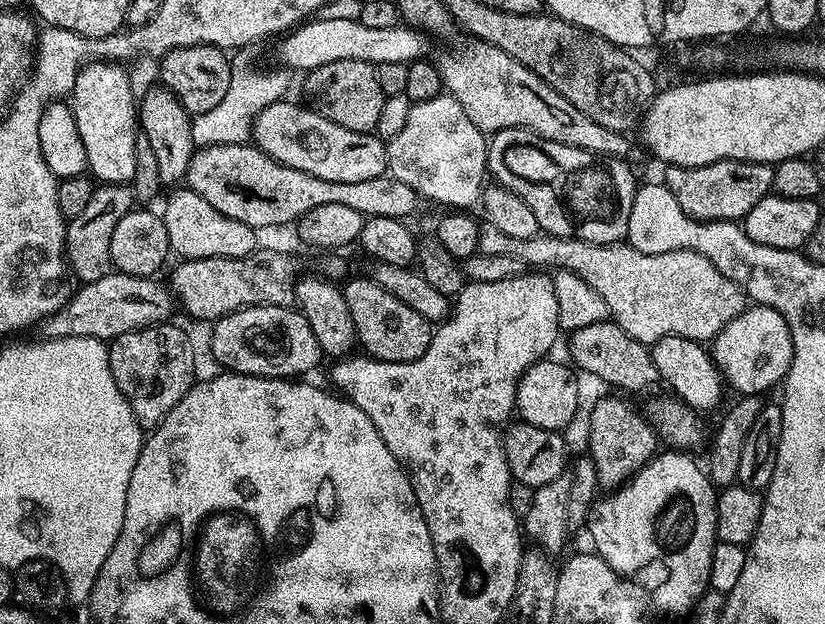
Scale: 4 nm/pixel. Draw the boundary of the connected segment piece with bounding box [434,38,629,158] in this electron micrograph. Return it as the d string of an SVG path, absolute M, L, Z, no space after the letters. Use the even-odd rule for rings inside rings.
M468 38L465 41L465 44L458 45L453 52L444 52L440 57L435 57L434 63L440 70L440 77L447 95L453 96L459 102L462 110L466 110L466 118L470 118L470 122L474 122L474 126L478 126L481 132L495 134L507 128L525 128L547 140L581 148L587 152L595 152L601 157L624 158L629 155L627 153L629 137L625 133L606 130L602 126L598 126L598 122L594 122L594 118L586 118L582 114L582 110L570 106L570 102L566 102L566 98L562 98L562 94L558 94L558 90L554 90L546 82L542 82L542 78L538 78L538 74L526 70L526 66L522 66L522 62L514 62L514 58L510 58L510 54L506 54L503 50L498 50L498 46L490 46L475 38Z

